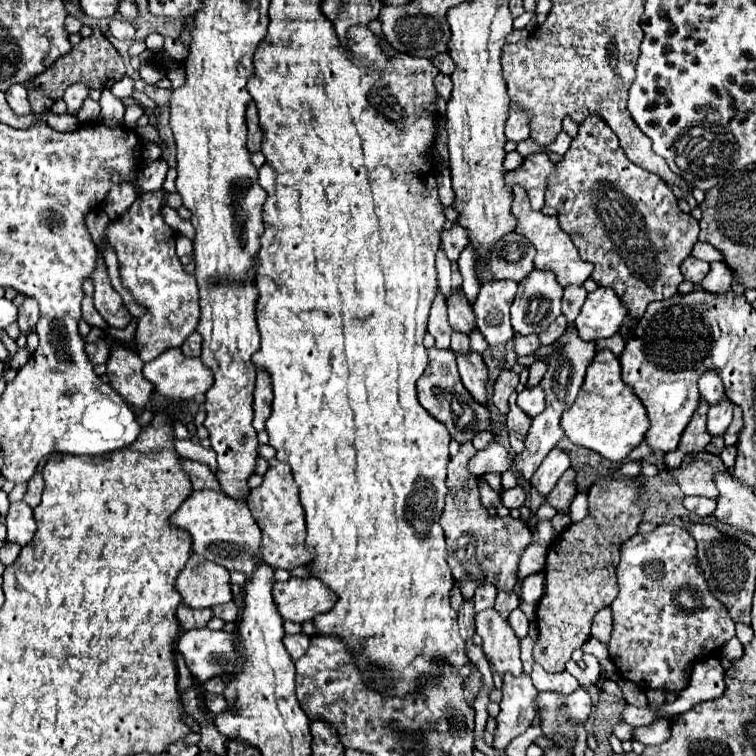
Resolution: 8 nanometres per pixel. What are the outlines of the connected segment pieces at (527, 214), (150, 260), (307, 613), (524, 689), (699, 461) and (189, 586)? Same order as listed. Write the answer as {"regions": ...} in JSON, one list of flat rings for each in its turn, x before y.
{"regions":[[[518,186,514,188,514,204,512,204,512,214,514,218,518,220,516,224,516,232,526,236,534,246,536,246,536,258,534,258,534,266,538,270,552,270,556,274,556,280,558,284,564,288,564,286,570,286,570,284,576,284,576,286,582,286,586,278,590,278,592,270,594,270,594,264,590,262,584,262,576,250,576,246,572,244,570,236,560,228,558,224,558,218,556,216,544,216,542,212,536,212,530,208,528,204,528,198,526,198,526,192]],[[162,192,140,194,136,198,136,202,116,222,108,224,108,232,106,232,108,244,114,248,114,252,118,256,118,270,120,270,120,280,122,280,124,288,132,294,132,298,140,306,148,308,148,312,139,319,135,332,136,350,142,362,150,362,152,358,156,358,164,350,168,350,172,346,180,346,188,338,188,334,196,330,196,324,200,318,196,282,194,282,192,274,184,272,184,268,182,268,182,264,174,252,176,234,162,220,160,206,162,206]],[[290,578,286,582,274,582,274,602,284,620,306,622,314,614,322,614,334,606,334,594,322,586,316,578]],[[506,674,502,694,500,714,496,716,498,726,492,744,496,750,506,750,510,740,524,734,536,718,534,698,538,696,538,690,530,682,530,676,520,674,520,678,512,678,512,674]],[[708,452,686,454,678,468,672,468,670,474,678,482,680,490,686,496,708,496,716,498,718,490,714,486,714,470,724,470,722,460]],[[196,554,190,556,176,580,182,604,190,608,212,608,232,600,228,570]]]}

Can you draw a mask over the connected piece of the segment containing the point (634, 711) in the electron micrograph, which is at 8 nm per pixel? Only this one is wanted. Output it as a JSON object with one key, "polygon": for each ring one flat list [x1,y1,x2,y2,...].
{"polygon":[[626,704,626,708,624,708,624,712,622,712,622,720,624,722,628,722,628,724,632,724,632,726,644,726,644,724,650,724,654,718,658,718,660,714,656,714,654,710,650,710,650,708,636,708,636,706,630,706,630,704]]}

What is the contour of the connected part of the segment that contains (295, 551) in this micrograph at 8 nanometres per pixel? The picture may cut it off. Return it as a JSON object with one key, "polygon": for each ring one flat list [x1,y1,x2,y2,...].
{"polygon":[[276,458,270,460,268,472,264,474,264,482,250,492,246,502,262,530,260,554,272,568,292,570,298,566,306,566,306,562,310,562,310,558,314,558,314,554,310,554,310,550,306,550,306,544,304,544,306,526,304,526,302,504,300,504,300,496,298,496,298,486,296,486,287,464]]}

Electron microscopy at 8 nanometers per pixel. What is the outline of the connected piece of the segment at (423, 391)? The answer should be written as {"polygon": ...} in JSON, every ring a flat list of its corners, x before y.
{"polygon":[[430,348,428,350,428,356,430,356,430,364,426,368,426,372,422,374,422,378,418,380,418,400,420,404,440,422,446,424,450,436,454,440,458,440,460,444,462,442,468,442,472,440,474,432,480,432,480,430,490,430,490,414,488,410,476,402,468,390,462,386,460,378,458,378,458,370,456,370,456,358,452,358,452,352,450,350,438,350,438,348]]}

